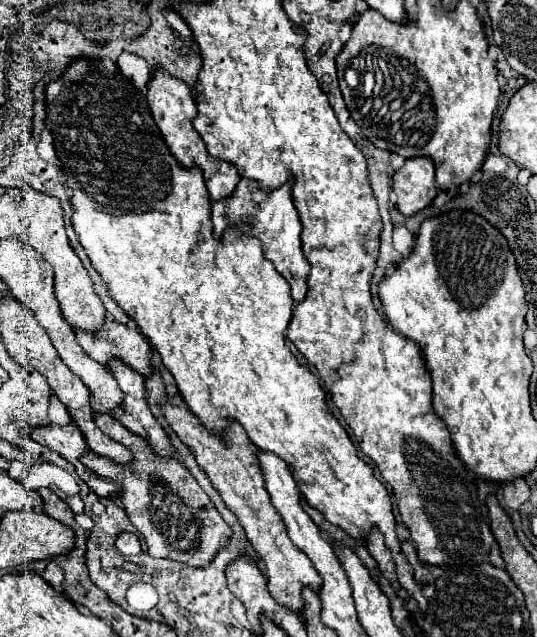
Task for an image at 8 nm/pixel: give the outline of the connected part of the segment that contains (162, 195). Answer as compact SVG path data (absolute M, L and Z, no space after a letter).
M77 60L65 70L65 74L57 82L51 82L47 86L47 128L53 134L55 148L59 152L61 164L63 164L63 172L67 176L67 186L73 190L71 204L75 208L75 214L73 214L71 222L73 222L73 228L75 228L79 240L81 240L81 246L87 252L87 256L91 260L91 266L101 274L101 280L107 286L109 296L123 308L123 312L129 318L133 318L137 322L137 328L141 330L141 334L159 352L161 362L165 364L165 368L177 380L177 386L179 386L179 392L181 392L185 404L199 416L199 420L203 422L203 426L207 430L217 434L217 438L219 438L219 434L223 434L223 430L233 420L237 420L243 426L243 430L247 432L247 436L251 438L251 442L259 450L277 454L281 460L285 460L289 464L289 468L293 468L293 478L295 478L299 490L301 490L301 494L309 502L309 506L319 510L325 516L327 522L345 530L357 544L363 544L367 534L373 528L379 528L379 532L385 536L385 544L391 550L391 556L397 564L399 584L417 600L419 610L423 614L427 610L427 600L421 594L421 586L413 580L413 568L409 566L409 562L405 560L405 556L401 552L401 542L395 534L393 504L391 504L391 498L389 498L385 486L373 476L371 466L357 456L357 448L349 440L345 428L333 418L333 414L329 414L327 404L325 404L325 392L319 386L317 376L313 372L309 372L307 368L303 368L285 344L285 330L289 326L291 310L293 310L295 302L291 302L287 282L283 282L283 278L279 278L279 274L275 274L275 268L271 266L271 262L267 262L267 258L263 258L259 240L249 236L249 234L243 234L237 228L229 228L227 234L221 240L215 240L213 224L211 224L211 216L209 216L209 194L207 194L207 188L205 188L205 182L203 182L203 174L199 174L199 170L181 170L181 166L175 164L175 158L171 158L171 152L167 150L163 138L159 138L159 130L157 130L157 126L151 118L151 112L149 112L149 106L147 106L145 98L141 96L139 90L135 90L135 86L131 86L131 82L119 72L119 68L113 62L109 62L109 60L101 60L101 62Z

